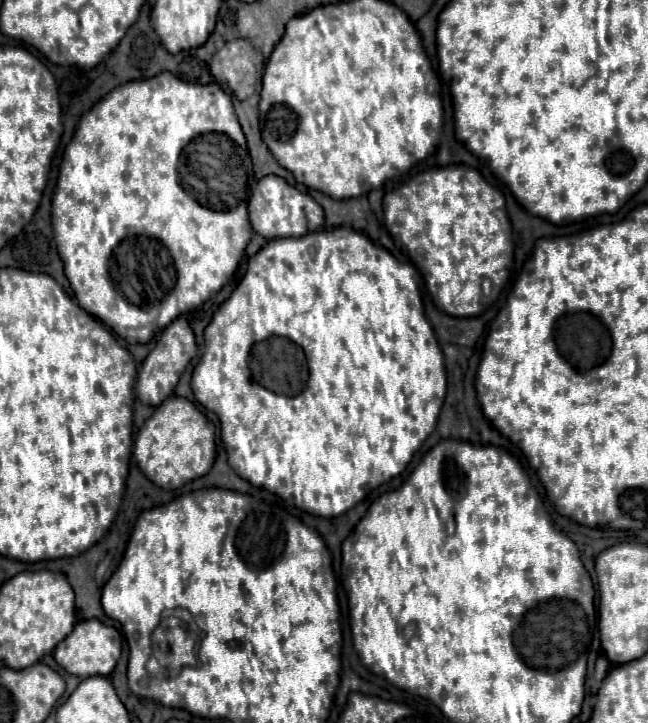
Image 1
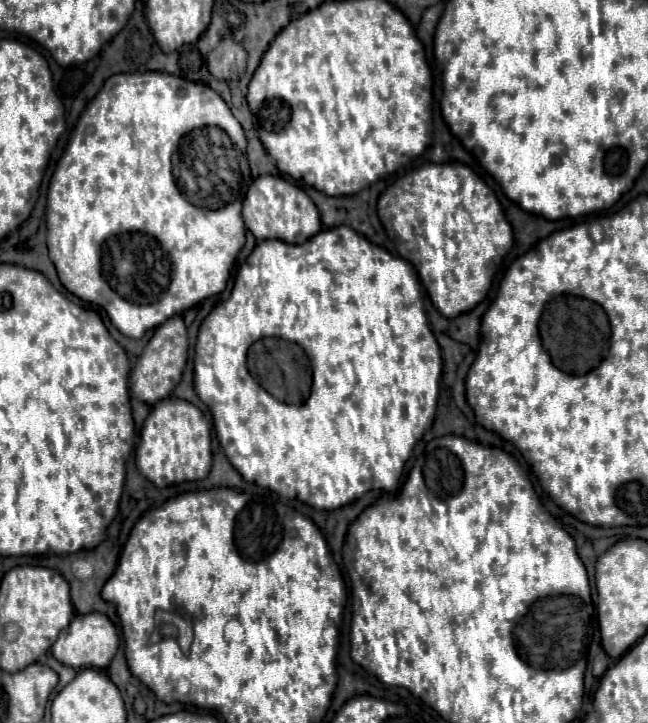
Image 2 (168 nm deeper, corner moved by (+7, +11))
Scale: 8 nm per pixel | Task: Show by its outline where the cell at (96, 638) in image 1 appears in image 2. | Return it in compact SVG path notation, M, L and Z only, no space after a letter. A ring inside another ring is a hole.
M88 613L88 615L76 615L68 625L68 629L64 629L58 635L56 643L52 645L52 655L60 663L70 665L74 669L80 669L80 667L104 669L112 661L116 649L118 649L118 633L112 621L102 613Z

